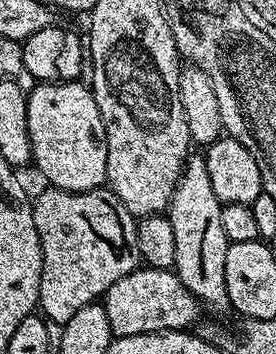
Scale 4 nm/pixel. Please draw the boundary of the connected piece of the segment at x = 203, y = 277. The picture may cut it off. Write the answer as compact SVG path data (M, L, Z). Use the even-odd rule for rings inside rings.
M192 152L184 161L183 176L179 178L175 193L171 196L169 216L173 223L173 236L177 242L177 259L173 271L181 279L181 283L185 283L187 290L199 300L200 306L207 308L208 305L213 312L223 313L231 309L229 295L225 291L225 251L229 242L221 224L224 204L217 199L217 195L213 195L213 183L209 183L206 156L198 152Z

